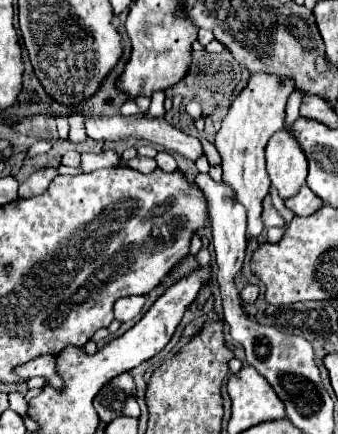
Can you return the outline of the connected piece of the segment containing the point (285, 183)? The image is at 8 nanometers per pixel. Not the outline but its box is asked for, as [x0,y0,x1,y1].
[267,129,307,199]

